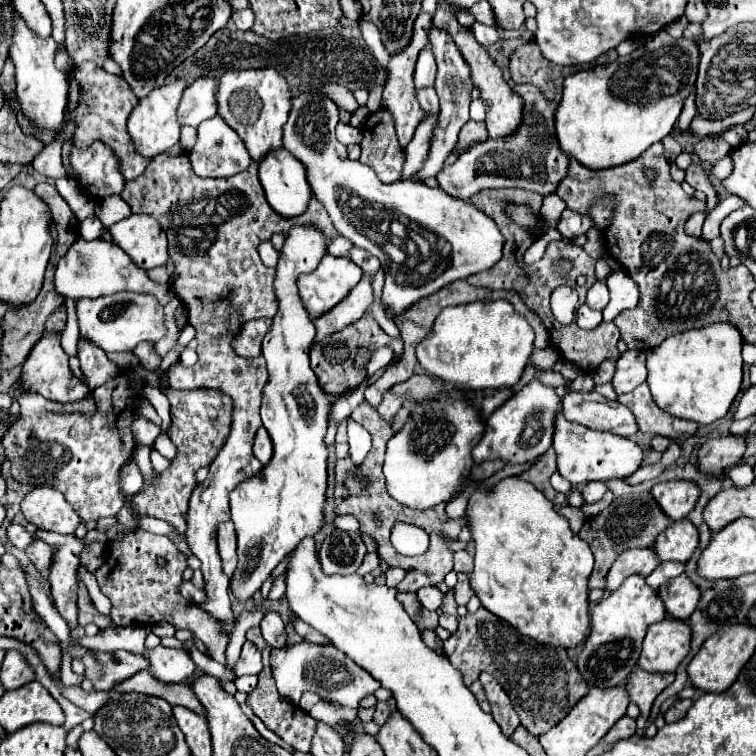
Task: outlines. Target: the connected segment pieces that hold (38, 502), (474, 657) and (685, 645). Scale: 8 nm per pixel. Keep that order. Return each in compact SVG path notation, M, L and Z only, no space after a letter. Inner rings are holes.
M35 487L29 491L21 501L21 511L37 529L55 531L61 535L71 535L81 523L65 495L51 487Z
M479 607L475 613L467 613L465 617L459 619L459 629L445 641L443 645L443 653L447 655L447 659L451 661L453 667L457 667L463 673L463 681L465 685L471 685L473 681L479 679L479 675L483 671L491 673L501 687L505 689L505 693L509 695L515 711L521 717L521 725L535 737L543 735L545 731L549 731L553 725L557 725L571 709L573 705L587 695L589 687L583 681L583 677L579 675L577 667L573 665L573 661L569 659L565 649L557 649L557 647L545 647L545 645L537 645L533 639L529 637L521 637L507 621L495 617L493 613L489 613L487 609Z
M663 619L649 627L637 665L647 673L675 673L677 665L689 653L689 645L691 645L689 641L691 641L691 631L687 623L675 623L675 619Z

